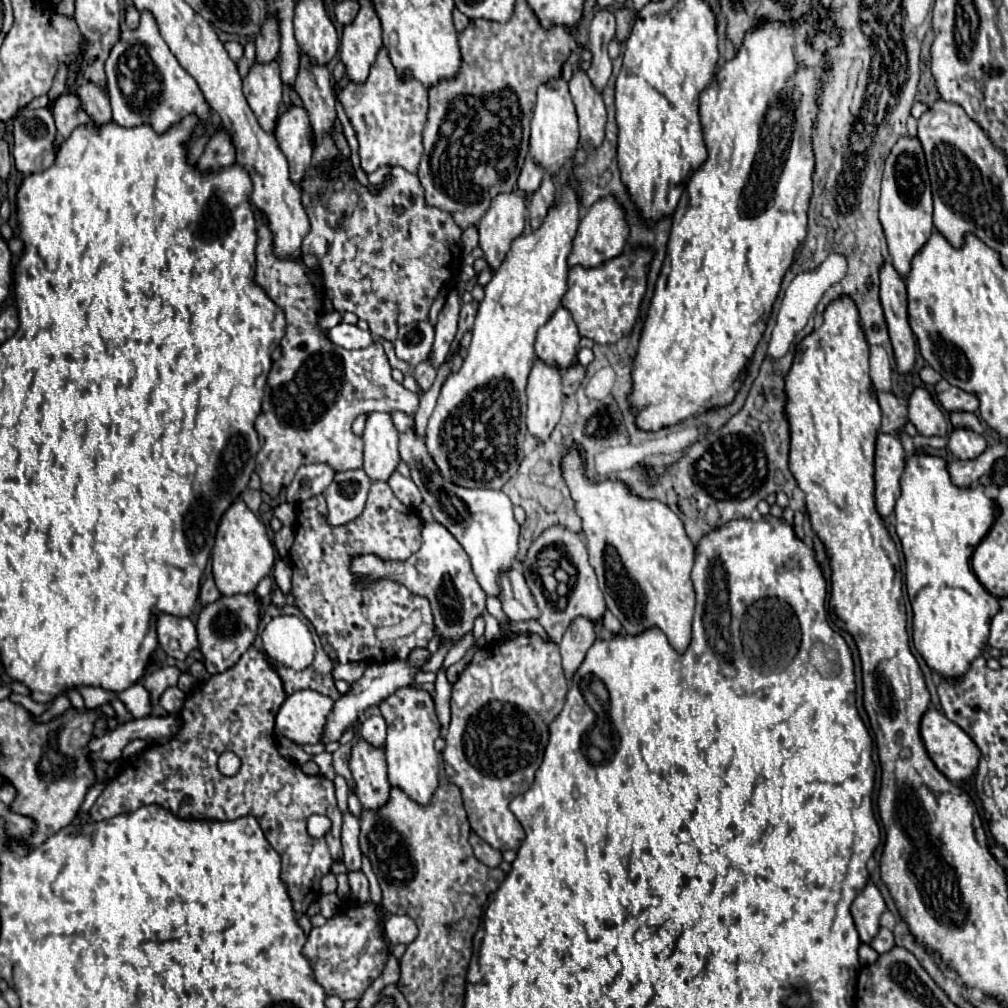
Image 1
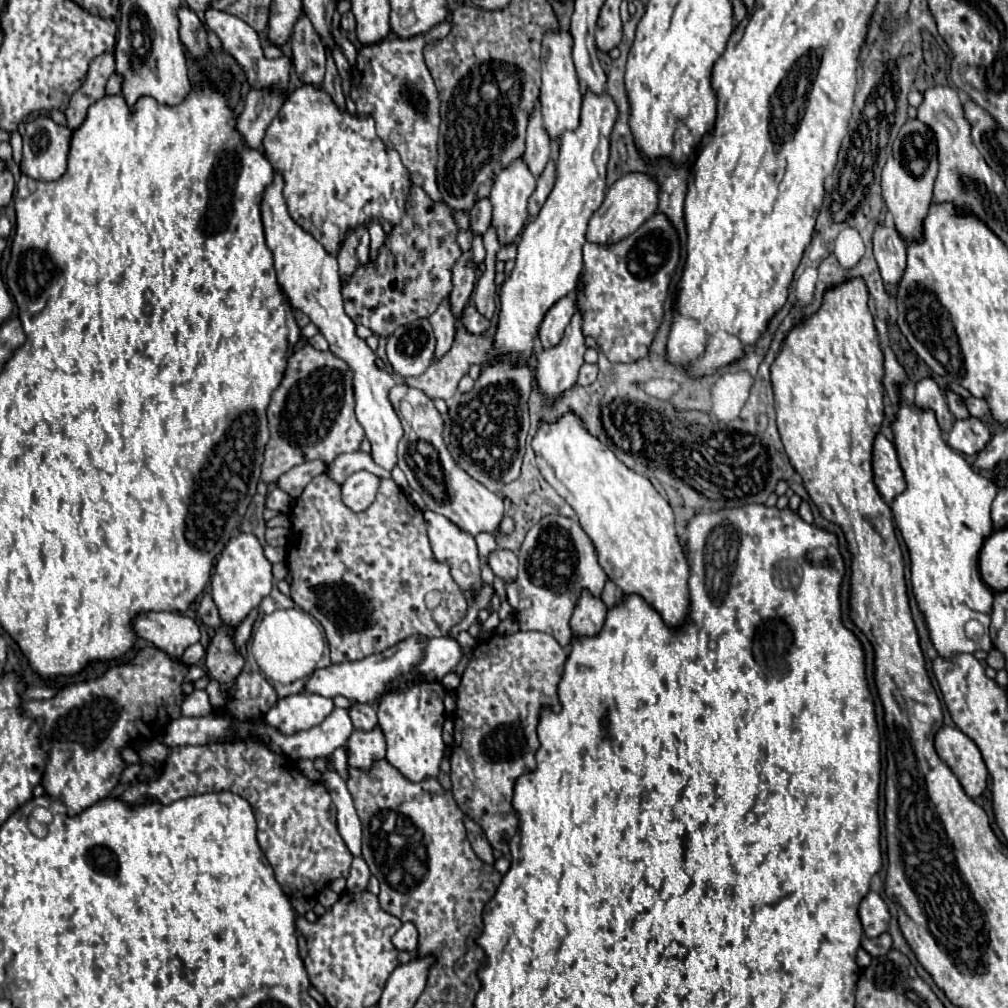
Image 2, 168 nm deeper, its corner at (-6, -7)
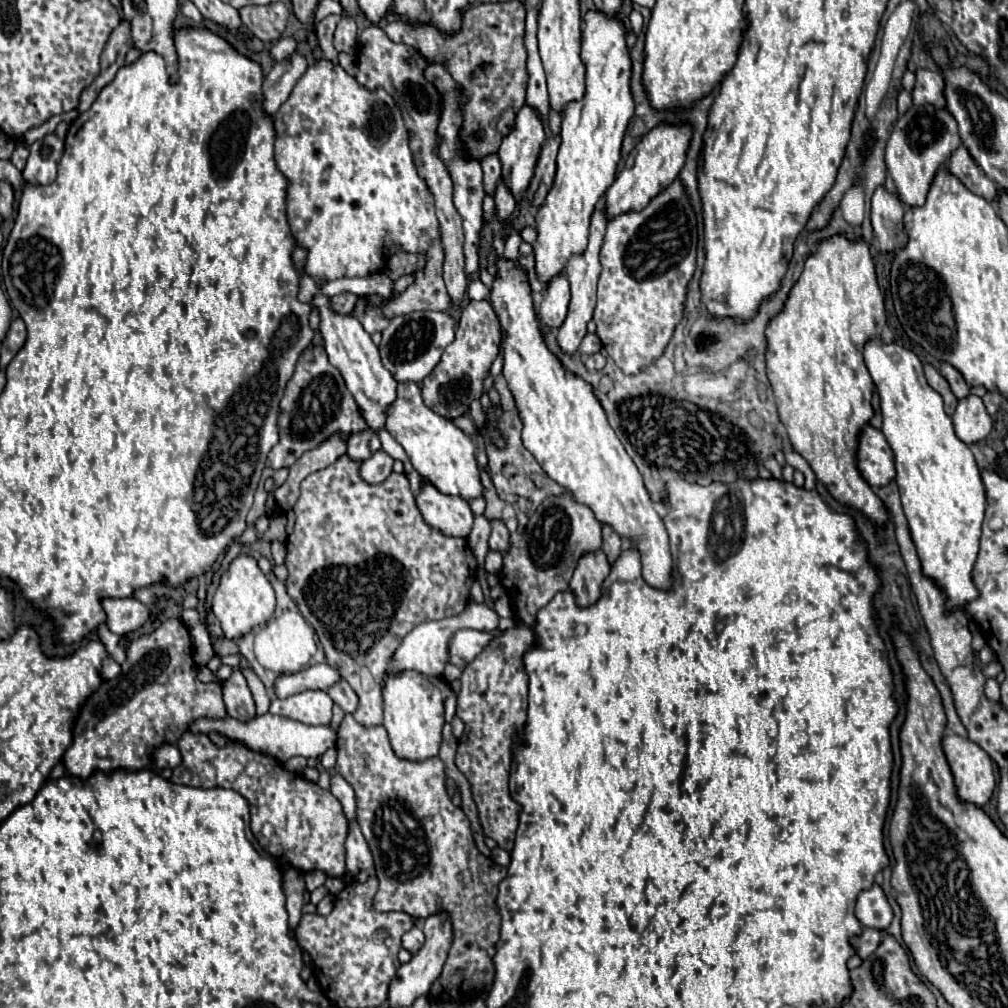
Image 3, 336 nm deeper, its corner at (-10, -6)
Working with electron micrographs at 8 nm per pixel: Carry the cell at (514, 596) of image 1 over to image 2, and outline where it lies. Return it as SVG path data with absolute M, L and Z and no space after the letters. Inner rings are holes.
M495 549L487 557L489 567L495 575L499 575L503 581L513 581L517 577L517 555L509 549Z

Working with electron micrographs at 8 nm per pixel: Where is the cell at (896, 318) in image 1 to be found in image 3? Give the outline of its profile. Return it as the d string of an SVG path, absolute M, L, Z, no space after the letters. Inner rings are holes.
M885 186L875 190L871 204L871 222L881 252L897 252L905 248L907 234L903 228L903 214L905 206L895 194L891 194Z

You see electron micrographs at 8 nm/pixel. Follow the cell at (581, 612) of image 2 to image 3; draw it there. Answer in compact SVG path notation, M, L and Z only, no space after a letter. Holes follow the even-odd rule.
M593 552L579 560L569 584L569 590L573 592L575 604L579 608L593 606L601 598L601 586L609 576L609 572L611 572L611 566L607 564L607 558L603 552Z

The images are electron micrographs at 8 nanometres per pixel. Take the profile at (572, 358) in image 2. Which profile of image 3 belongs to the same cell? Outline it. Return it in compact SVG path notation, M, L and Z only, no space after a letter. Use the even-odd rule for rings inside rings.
M595 210L593 220L591 220L591 230L589 230L589 246L581 256L573 256L569 260L567 266L567 280L571 284L571 304L569 304L569 314L565 318L565 322L561 324L561 328L557 330L557 342L561 352L565 352L567 356L575 356L579 352L581 340L587 334L587 322L593 318L593 310L595 310L595 292L597 292L597 280L599 280L599 272L601 272L601 264L599 264L599 248L603 244L603 234L605 234L605 212L603 210Z

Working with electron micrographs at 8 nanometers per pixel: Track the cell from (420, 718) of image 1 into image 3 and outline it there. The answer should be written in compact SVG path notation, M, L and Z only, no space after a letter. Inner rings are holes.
M403 672L401 676L389 676L383 686L383 712L385 730L391 740L391 748L399 758L411 762L423 762L439 754L441 730L445 716L445 700L451 696L451 686L439 676L425 676L419 672Z

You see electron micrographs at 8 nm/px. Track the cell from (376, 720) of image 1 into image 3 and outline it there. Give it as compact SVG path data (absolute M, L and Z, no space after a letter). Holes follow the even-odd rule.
M341 680L341 684L335 684L333 688L327 690L327 694L333 698L335 704L339 704L347 714L353 714L357 710L357 704L359 704L359 698L355 694L355 690L345 682Z

